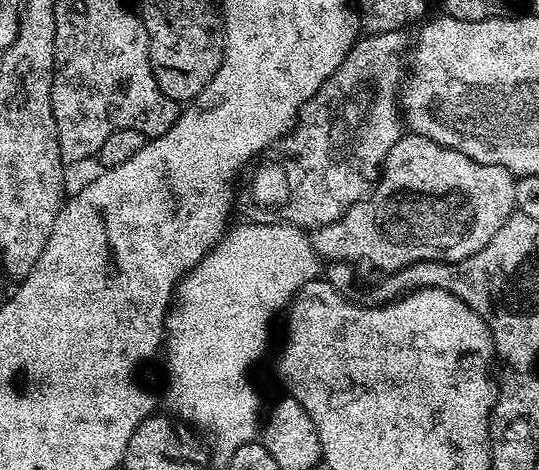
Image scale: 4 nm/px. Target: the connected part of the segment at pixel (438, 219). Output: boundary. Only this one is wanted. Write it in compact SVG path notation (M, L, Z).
M405 132L395 148L391 148L381 168L381 177L372 189L377 196L369 198L373 202L371 210L346 210L343 217L318 225L311 234L313 250L321 260L350 264L362 262L380 272L401 270L416 262L458 262L478 254L491 236L507 224L517 210L516 183L517 178L507 168L479 164L462 150L452 150L443 144L435 144L435 140L427 140L427 136Z

